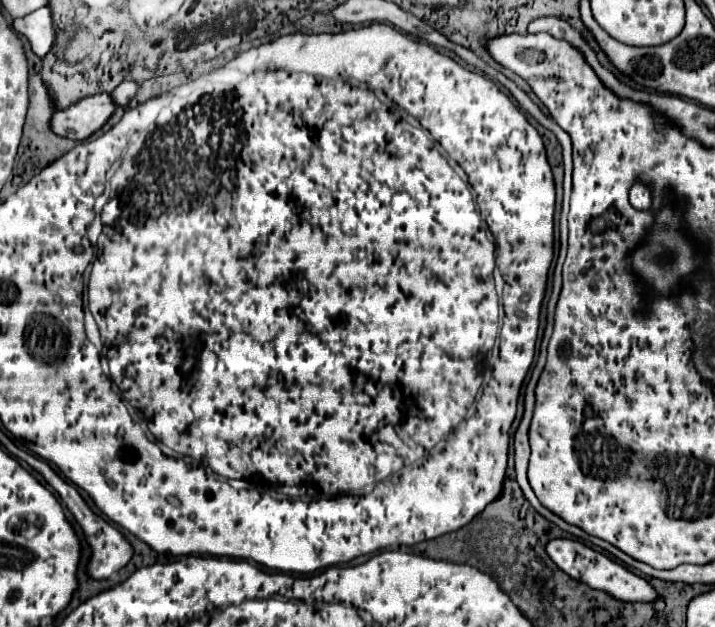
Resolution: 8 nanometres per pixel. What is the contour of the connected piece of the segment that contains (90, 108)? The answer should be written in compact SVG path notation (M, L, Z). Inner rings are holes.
M109 94L87 96L65 110L55 110L51 116L51 132L81 142L97 132L113 114L113 110L115 106L111 104Z

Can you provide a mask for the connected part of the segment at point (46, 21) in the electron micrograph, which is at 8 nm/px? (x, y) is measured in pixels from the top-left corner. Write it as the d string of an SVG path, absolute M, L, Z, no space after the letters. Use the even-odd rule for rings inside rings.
M39 8L27 16L15 18L13 28L15 28L15 32L23 34L29 40L33 54L45 56L51 50L55 36L53 36L53 28L51 28L49 8Z

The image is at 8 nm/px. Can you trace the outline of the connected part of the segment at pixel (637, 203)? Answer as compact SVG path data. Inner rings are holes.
M635 180L629 188L629 202L635 210L643 210L643 212L649 212L653 206L653 190L647 188L645 182L641 180Z

